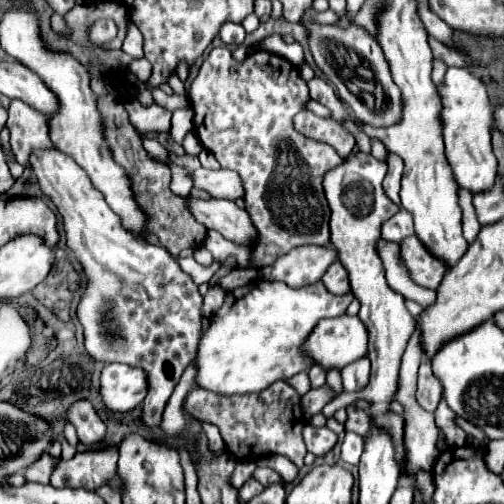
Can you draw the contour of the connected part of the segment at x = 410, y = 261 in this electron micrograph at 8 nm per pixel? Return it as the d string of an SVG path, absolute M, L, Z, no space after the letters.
M415 235L403 239L401 257L411 273L411 279L415 279L417 285L437 289L447 273L447 267L443 267L443 263L439 263L439 259L435 259L435 255L431 255L431 251L427 251L423 243L415 239Z

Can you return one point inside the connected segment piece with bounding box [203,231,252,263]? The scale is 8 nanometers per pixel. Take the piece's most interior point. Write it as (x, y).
(217, 244)

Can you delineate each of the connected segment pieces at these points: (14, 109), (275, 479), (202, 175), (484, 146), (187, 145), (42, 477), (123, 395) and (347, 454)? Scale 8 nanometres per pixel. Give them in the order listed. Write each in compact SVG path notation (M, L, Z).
M11 101L7 129L11 131L11 147L15 159L23 167L31 167L29 157L35 149L53 149L45 117L23 101Z
M259 467L259 469L255 469L255 479L261 483L261 485L271 485L271 483L281 483L281 485L285 485L283 483L283 479L281 479L281 475L277 473L277 471L273 471L271 467Z
M195 169L189 171L191 179L193 179L193 187L207 191L213 197L221 197L221 199L231 199L235 201L237 197L243 197L243 185L241 185L241 177L235 171L227 171L227 169Z
M449 67L445 73L445 87L437 91L443 103L441 119L443 119L443 139L445 139L445 155L449 165L453 167L455 179L459 187L477 195L477 191L487 191L491 183L495 183L497 175L497 157L491 149L491 133L489 127L493 123L491 103L487 91L479 79L475 79L467 69Z
M189 131L189 133L185 135L183 149L185 149L185 153L189 153L189 155L199 155L199 153L201 153L203 145L199 143L199 137L197 137L193 131Z
M45 453L45 455L39 457L39 461L35 461L35 463L25 471L25 477L27 477L27 481L49 483L49 477L51 477L55 465L57 465L57 457Z
M111 363L103 367L101 397L109 411L127 413L135 409L147 395L147 379L141 369Z
M347 431L345 439L343 439L343 445L341 445L341 459L351 463L351 465L357 465L359 457L363 453L363 443L365 443L365 439L361 435L355 435L353 431Z

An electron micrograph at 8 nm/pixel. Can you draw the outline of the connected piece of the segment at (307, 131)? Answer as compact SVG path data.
M301 111L295 115L293 123L299 133L331 143L331 147L335 147L341 157L347 157L347 153L351 153L355 147L355 139L333 119L321 119L311 111Z

